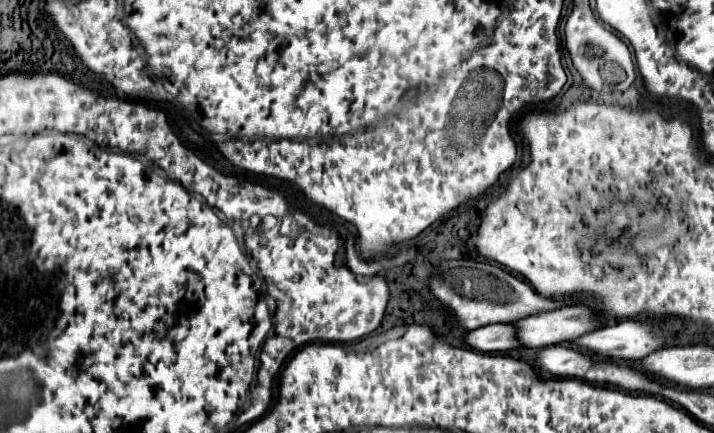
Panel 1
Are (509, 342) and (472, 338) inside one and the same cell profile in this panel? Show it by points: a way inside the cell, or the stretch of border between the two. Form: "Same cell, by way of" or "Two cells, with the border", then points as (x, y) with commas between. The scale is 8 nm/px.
Same cell, by way of (498, 344)

